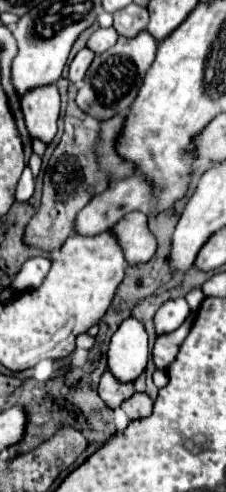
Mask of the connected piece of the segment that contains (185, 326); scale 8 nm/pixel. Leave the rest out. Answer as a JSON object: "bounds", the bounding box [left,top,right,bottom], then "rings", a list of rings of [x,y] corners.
{"bounds":[152,313,194,371],"rings":[[[190,313],[190,317],[178,329],[174,329],[170,333],[164,333],[164,335],[158,335],[158,339],[154,343],[154,349],[152,349],[152,357],[154,357],[154,365],[160,371],[164,371],[174,361],[174,355],[178,353],[180,343],[190,333],[190,327],[194,327],[194,313]]]}

